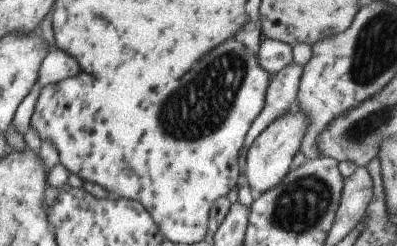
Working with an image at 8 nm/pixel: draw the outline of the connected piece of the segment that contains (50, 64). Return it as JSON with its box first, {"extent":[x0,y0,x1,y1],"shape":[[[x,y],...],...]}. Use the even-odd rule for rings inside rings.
{"extent":[38,48,81,90],"shape":[[[55,48],[43,60],[38,73],[38,81],[43,90],[47,86],[58,84],[67,78],[75,77],[79,74],[81,74],[81,70],[77,66],[77,62],[71,60],[65,52]]]}

